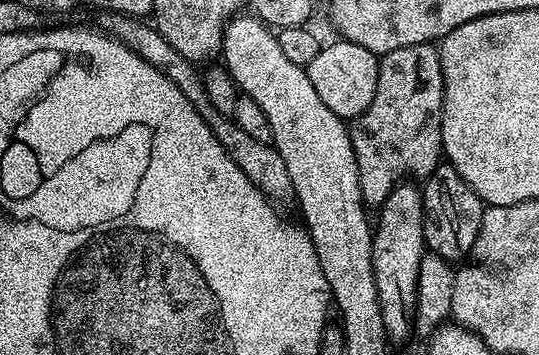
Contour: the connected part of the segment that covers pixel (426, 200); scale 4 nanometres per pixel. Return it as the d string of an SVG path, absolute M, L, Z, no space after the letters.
M441 164L437 167L422 183L421 189L423 192L423 240L426 249L432 255L441 257L450 264L466 259L471 253L473 244L477 240L477 232L481 228L481 216L485 209L483 199L477 196L477 192L473 192L473 188L463 179L461 172L457 172L457 168L449 164Z

